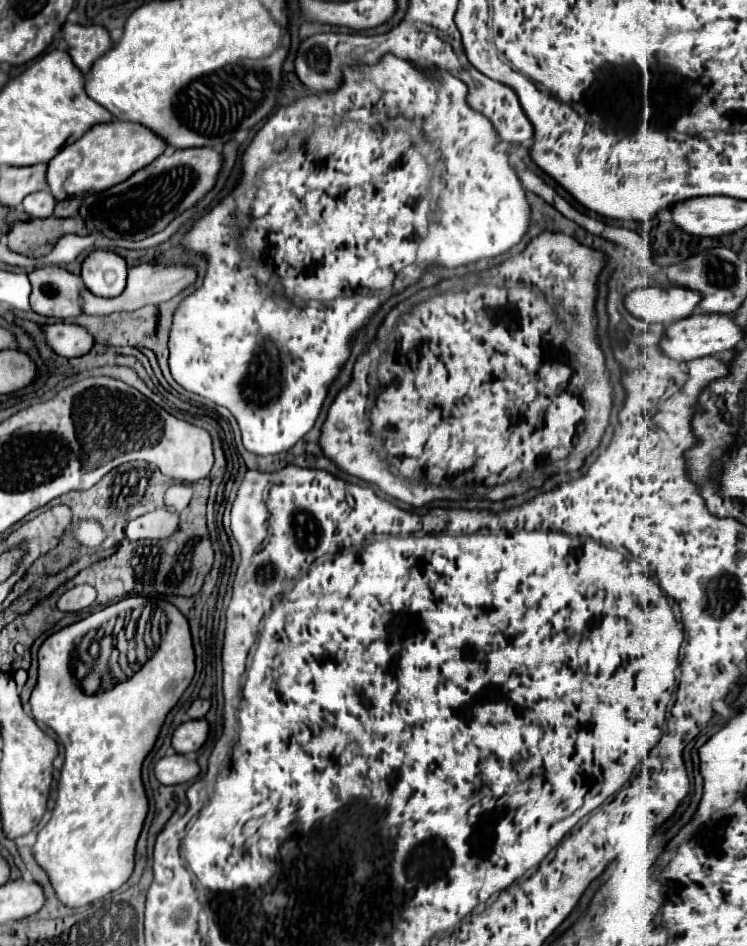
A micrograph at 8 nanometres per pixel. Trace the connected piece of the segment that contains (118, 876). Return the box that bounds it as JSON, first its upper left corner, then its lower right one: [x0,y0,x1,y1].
[30,595,194,909]

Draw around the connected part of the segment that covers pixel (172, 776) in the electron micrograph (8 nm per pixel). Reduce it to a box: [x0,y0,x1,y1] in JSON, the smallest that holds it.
[154,755,200,785]

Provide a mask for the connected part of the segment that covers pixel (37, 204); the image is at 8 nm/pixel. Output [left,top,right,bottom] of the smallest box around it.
[22,189,54,219]

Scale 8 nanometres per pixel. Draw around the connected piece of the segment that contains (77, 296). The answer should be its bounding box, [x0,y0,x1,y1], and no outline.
[28,267,82,317]

